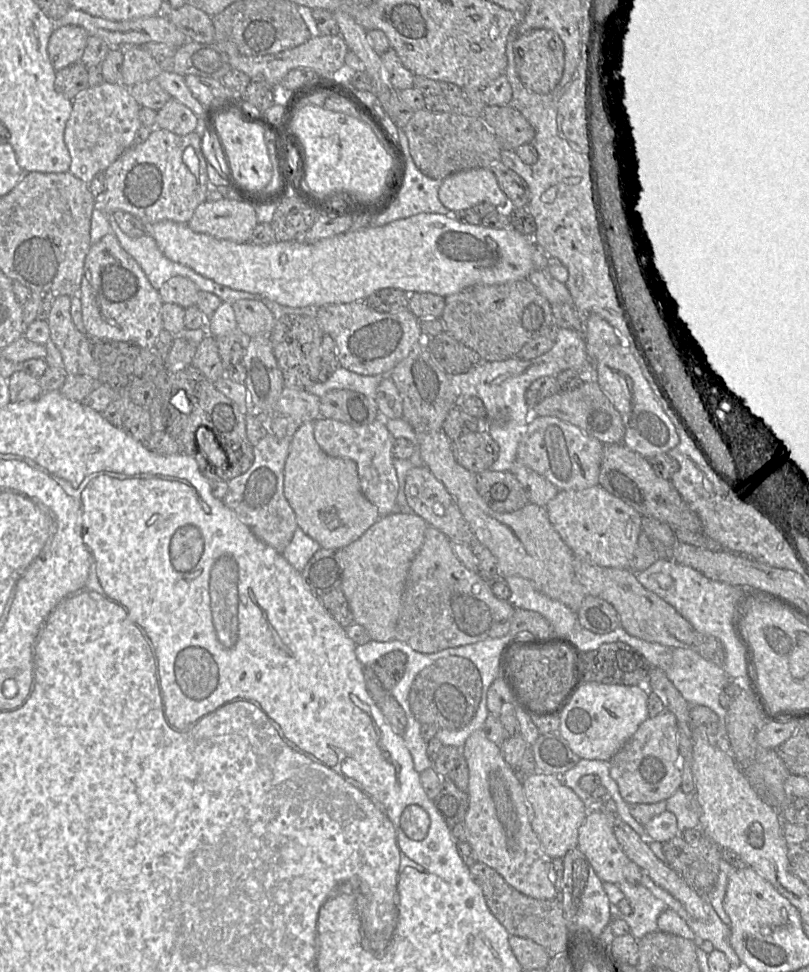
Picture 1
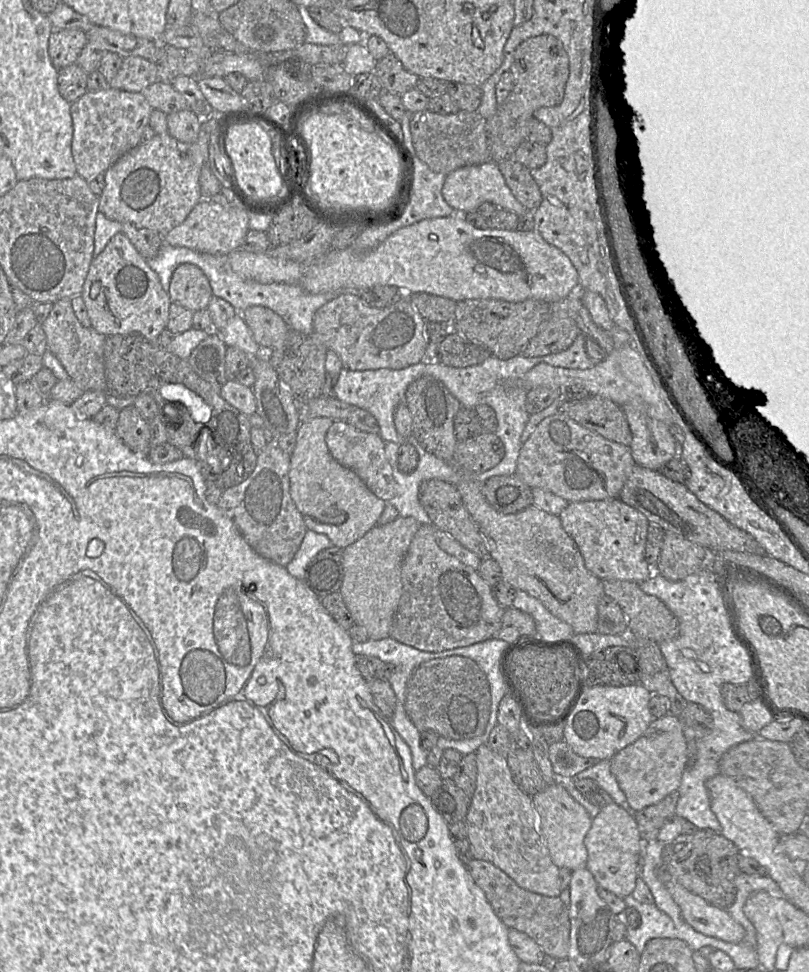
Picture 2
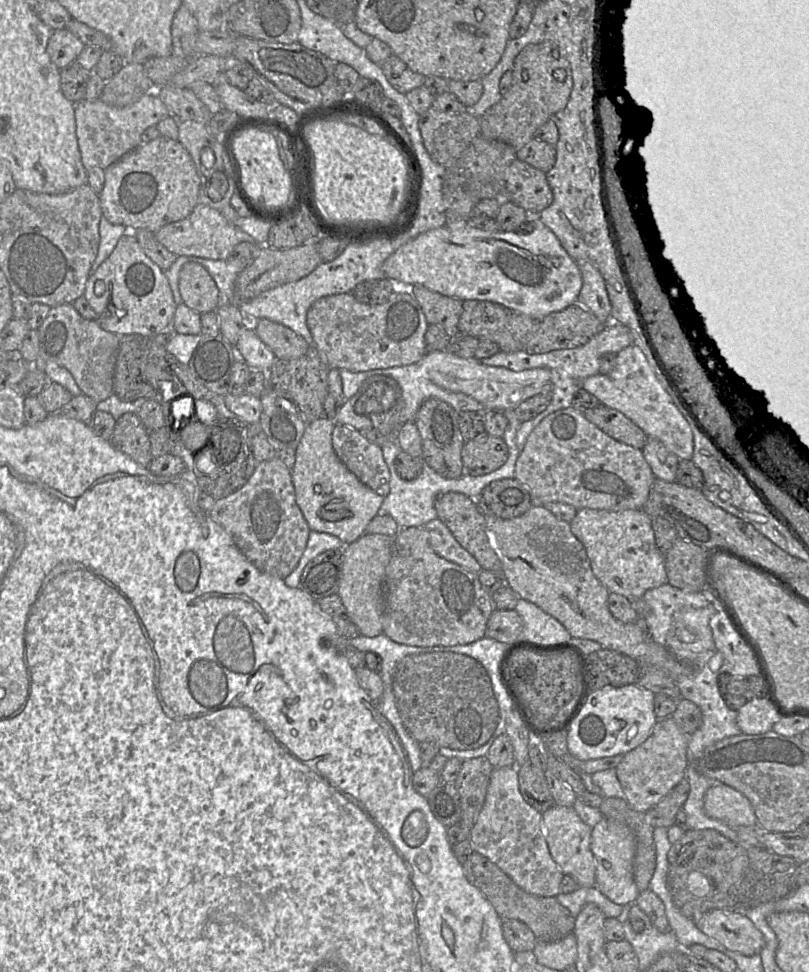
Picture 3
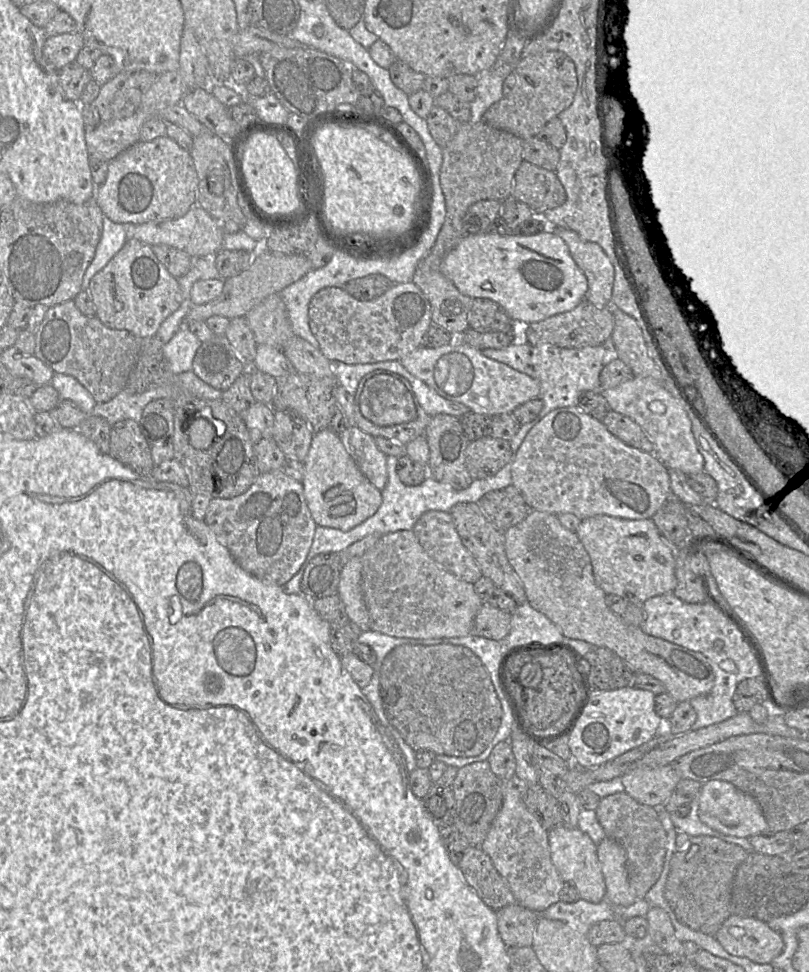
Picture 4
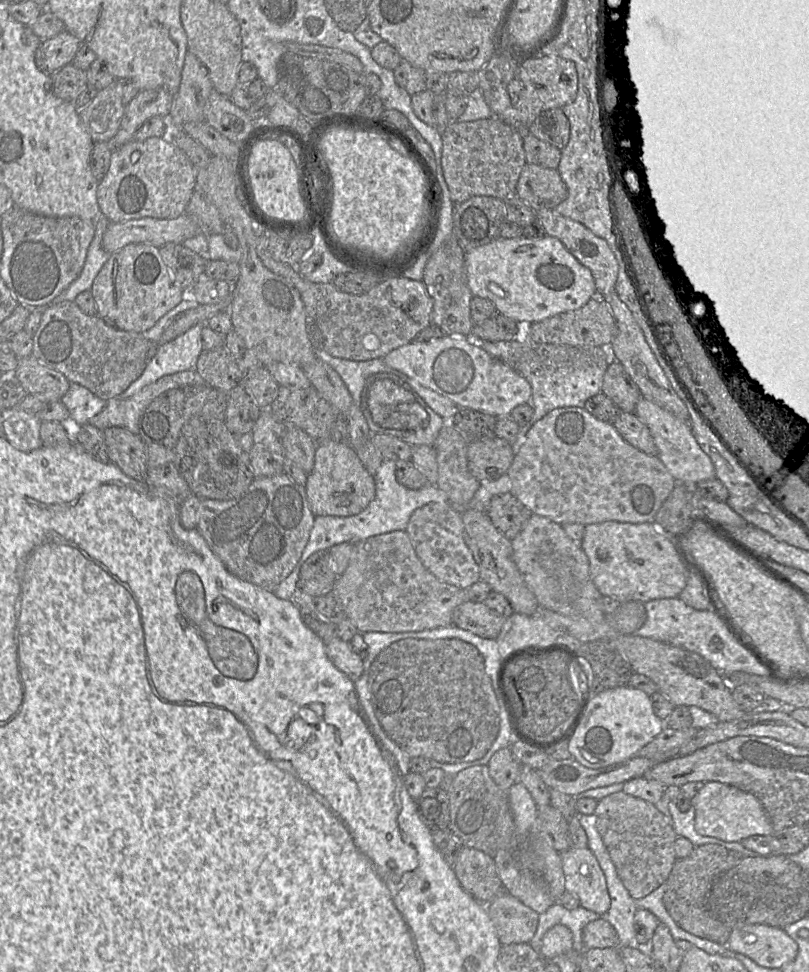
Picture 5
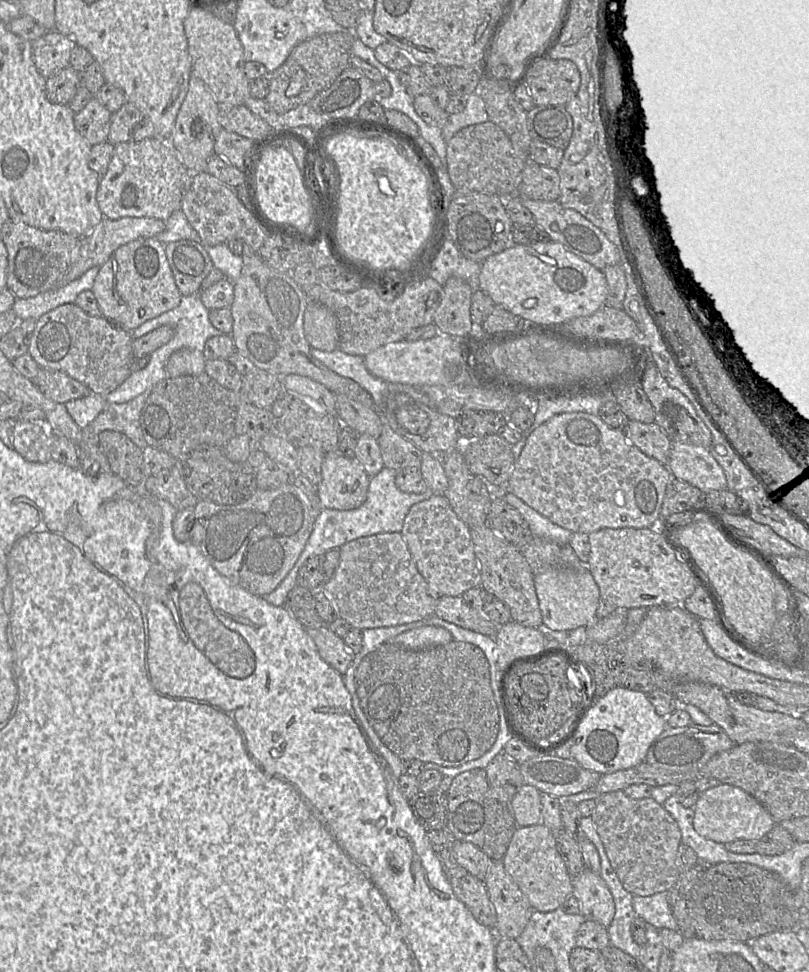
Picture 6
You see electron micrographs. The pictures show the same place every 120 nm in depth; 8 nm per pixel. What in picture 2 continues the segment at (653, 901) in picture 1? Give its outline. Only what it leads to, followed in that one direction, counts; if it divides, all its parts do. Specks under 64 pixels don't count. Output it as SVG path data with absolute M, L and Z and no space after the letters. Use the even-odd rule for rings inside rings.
M632 895L624 899L626 907L637 910L641 917L639 927L633 928L628 920L626 924L626 940L635 946L641 954L647 942L654 938L677 938L677 932L672 919L659 910L654 904L643 904L634 899Z

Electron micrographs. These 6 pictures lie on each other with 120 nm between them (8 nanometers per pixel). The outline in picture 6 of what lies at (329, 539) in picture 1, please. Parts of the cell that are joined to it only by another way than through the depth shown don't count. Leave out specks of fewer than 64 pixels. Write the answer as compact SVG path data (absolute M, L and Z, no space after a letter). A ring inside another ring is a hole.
M324 454L321 471L322 480L316 487L322 508L351 510L365 501L371 477L356 457Z

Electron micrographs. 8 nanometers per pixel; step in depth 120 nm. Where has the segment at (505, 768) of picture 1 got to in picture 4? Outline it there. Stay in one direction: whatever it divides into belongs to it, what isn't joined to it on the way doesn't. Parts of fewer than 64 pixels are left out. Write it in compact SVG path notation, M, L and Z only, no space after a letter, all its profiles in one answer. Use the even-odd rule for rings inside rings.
M516 777L502 781L502 794L502 806L479 847L491 858L498 873L507 881L516 903L535 913L542 913L560 901L560 891L564 885L551 860L548 831L542 827L525 805L524 786L517 781Z

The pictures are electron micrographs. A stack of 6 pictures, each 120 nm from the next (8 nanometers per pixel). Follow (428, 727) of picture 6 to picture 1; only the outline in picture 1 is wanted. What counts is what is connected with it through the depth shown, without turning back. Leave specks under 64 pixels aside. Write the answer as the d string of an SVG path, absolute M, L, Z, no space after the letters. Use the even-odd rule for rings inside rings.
M447 656L418 673L409 692L409 704L420 724L433 724L438 730L461 730L475 717L482 695L482 678L477 666L467 658Z

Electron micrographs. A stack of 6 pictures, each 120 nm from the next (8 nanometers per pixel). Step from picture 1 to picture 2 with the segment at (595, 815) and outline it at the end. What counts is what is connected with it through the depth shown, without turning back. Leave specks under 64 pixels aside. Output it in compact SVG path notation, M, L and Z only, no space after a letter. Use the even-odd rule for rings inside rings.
M616 803L606 804L592 819L584 843L588 853L586 868L598 886L621 899L632 895L640 877L644 846L635 817Z

